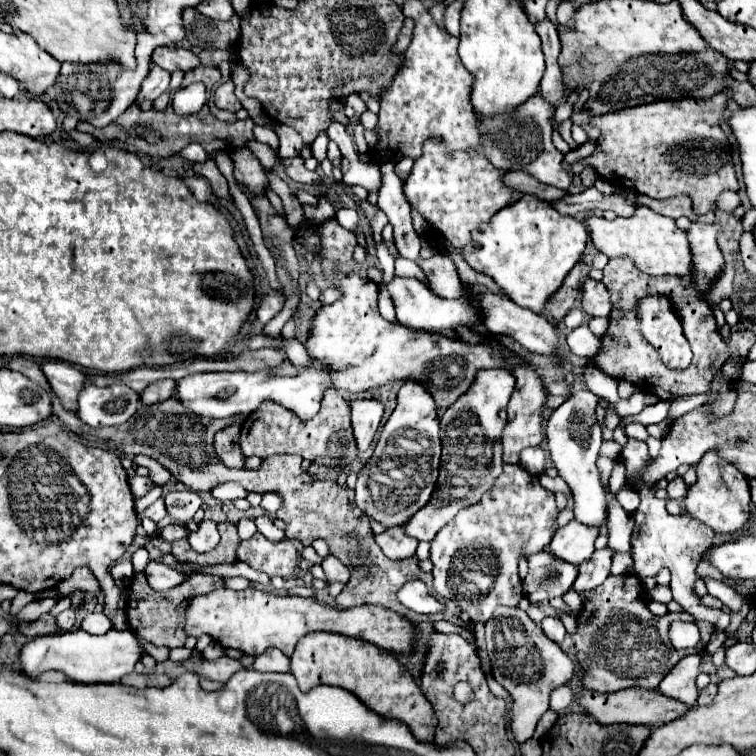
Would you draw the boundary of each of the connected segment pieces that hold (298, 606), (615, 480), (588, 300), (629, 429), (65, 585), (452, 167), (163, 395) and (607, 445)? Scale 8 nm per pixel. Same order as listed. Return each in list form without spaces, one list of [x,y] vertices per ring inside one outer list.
[[[222,587],[212,593],[190,599],[186,607],[186,635],[192,635],[192,637],[210,635],[222,647],[240,649],[246,655],[253,657],[262,655],[262,651],[270,647],[276,647],[284,655],[290,657],[294,653],[298,639],[316,631],[356,637],[394,653],[408,653],[414,643],[414,625],[406,621],[404,617],[400,617],[398,613],[378,607],[378,605],[336,609],[336,607],[318,603],[316,599],[274,595],[274,593],[266,593],[252,587],[244,591]]]
[[[614,461],[614,469],[612,469],[612,475],[610,475],[610,493],[616,497],[620,489],[626,487],[626,475],[624,475],[624,465],[620,461]]]
[[[586,279],[582,287],[582,309],[590,317],[609,317],[612,308],[610,294],[602,281]]]
[[[633,422],[626,426],[626,436],[633,437],[641,441],[646,441],[649,434],[644,425]]]
[[[82,567],[82,569],[76,569],[74,575],[70,575],[68,579],[64,579],[64,581],[58,583],[58,587],[56,587],[56,591],[58,591],[60,595],[68,595],[68,593],[74,591],[74,589],[82,589],[82,591],[94,593],[94,591],[98,589],[98,581],[96,581],[96,577],[94,577],[86,567]]]
[[[430,137],[404,181],[404,195],[410,207],[418,211],[424,221],[456,249],[456,253],[462,253],[470,239],[470,231],[490,221],[492,215],[510,205],[520,193],[514,191],[514,187],[506,187],[504,171],[498,171],[490,163],[482,143],[462,151],[448,151],[446,143]]]
[[[162,379],[156,383],[150,383],[142,393],[140,393],[140,403],[142,405],[154,405],[158,401],[166,401],[174,395],[176,383],[172,379]]]
[[[614,439],[604,441],[604,443],[602,443],[602,447],[600,447],[600,455],[610,457],[610,459],[616,459],[616,457],[620,455],[620,451],[622,451],[622,447],[620,447],[620,443],[616,443]]]

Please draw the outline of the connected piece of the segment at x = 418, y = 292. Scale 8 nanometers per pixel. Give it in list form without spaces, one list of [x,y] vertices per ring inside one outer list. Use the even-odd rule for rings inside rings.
[[[394,277],[388,285],[390,297],[394,301],[396,309],[396,321],[404,327],[412,329],[424,329],[424,331],[442,331],[452,329],[454,325],[468,325],[468,323],[480,323],[480,313],[476,307],[472,307],[466,299],[444,299],[434,295],[424,283],[418,279],[408,277]]]

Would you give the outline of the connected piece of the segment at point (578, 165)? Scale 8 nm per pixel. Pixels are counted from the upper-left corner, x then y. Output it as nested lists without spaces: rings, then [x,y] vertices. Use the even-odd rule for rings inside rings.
[[[718,93],[712,99],[656,101],[590,117],[590,123],[602,133],[596,151],[572,163],[572,171],[580,173],[586,165],[592,165],[602,179],[614,185],[636,189],[654,199],[688,195],[694,213],[714,211],[722,191],[738,191],[732,147],[720,127],[726,103],[728,97]]]

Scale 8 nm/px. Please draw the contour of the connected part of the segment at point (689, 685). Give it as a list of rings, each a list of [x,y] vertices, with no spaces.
[[[688,655],[676,663],[676,667],[662,679],[658,691],[666,697],[678,699],[692,707],[698,699],[696,677],[700,673],[700,655]]]

